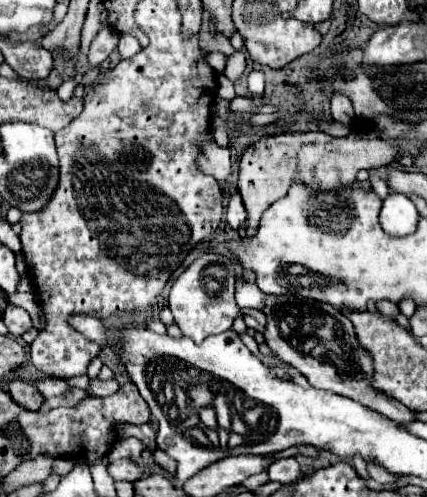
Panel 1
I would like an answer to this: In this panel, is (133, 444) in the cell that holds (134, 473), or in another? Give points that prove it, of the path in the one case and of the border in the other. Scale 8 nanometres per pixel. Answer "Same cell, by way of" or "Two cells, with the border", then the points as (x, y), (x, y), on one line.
Two cells, with the border (109, 463), (113, 463), (114, 461), (126, 458), (132, 459), (132, 461), (135, 461), (137, 464), (142, 464)

